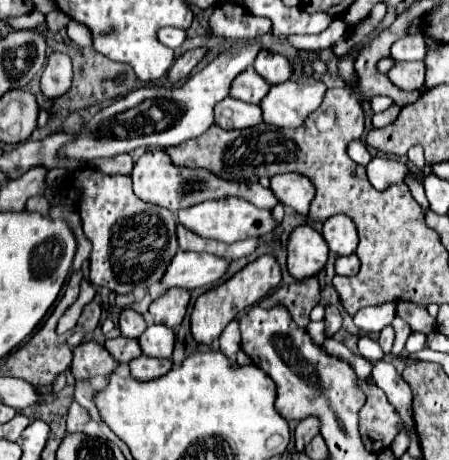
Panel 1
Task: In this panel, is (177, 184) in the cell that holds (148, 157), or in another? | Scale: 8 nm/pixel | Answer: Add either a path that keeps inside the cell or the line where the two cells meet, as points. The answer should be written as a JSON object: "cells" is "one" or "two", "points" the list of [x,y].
{"cells":"one","points":[[159,176]]}

